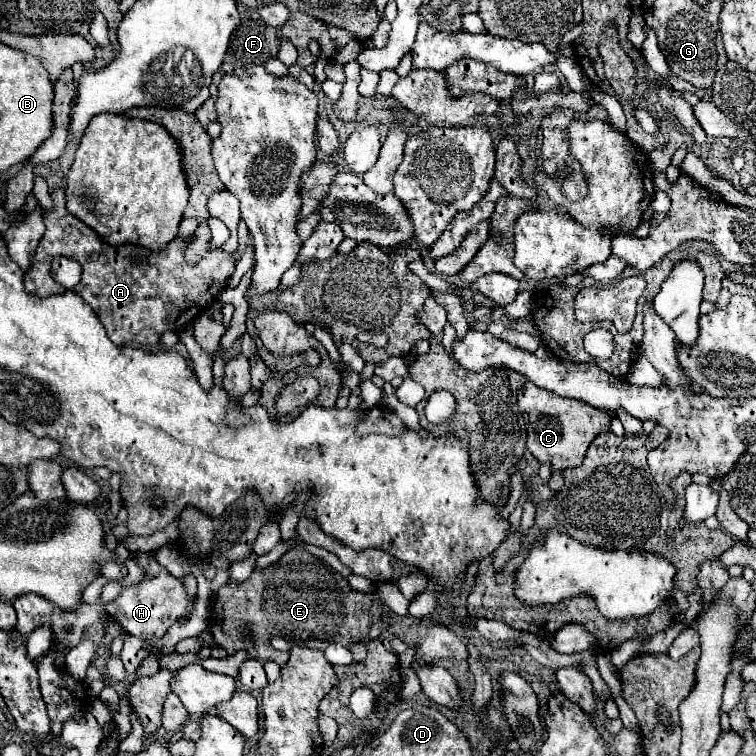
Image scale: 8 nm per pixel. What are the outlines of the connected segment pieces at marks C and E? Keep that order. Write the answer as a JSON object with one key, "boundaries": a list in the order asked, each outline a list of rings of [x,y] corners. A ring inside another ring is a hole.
{"boundaries":[[[[525,383],[519,389],[517,405],[527,423],[527,449],[539,463],[549,463],[553,471],[565,471],[567,467],[581,465],[593,437],[601,431],[609,431],[611,425],[609,413],[575,399],[563,399],[533,383]]],[[[293,547],[273,565],[253,571],[247,581],[227,581],[219,587],[211,609],[209,633],[229,655],[245,649],[251,659],[259,659],[261,663],[275,661],[283,667],[289,655],[273,649],[271,637],[283,637],[293,645],[313,647],[319,651],[325,651],[329,643],[351,647],[353,643],[367,639],[371,617],[379,617],[381,613],[383,605],[375,593],[367,595],[351,589],[347,579],[333,567],[325,565],[321,559],[303,551],[301,547]],[[241,625],[253,625],[251,633],[255,643],[241,641]]]]}

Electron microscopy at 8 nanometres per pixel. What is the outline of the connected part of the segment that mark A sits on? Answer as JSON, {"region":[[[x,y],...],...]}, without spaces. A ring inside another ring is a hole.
{"region":[[[55,189],[51,193],[51,199],[53,209],[49,211],[43,209],[31,193],[27,195],[23,209],[19,211],[19,219],[25,219],[29,217],[29,213],[39,211],[47,225],[45,235],[39,241],[39,249],[31,259],[31,267],[23,275],[25,289],[39,297],[63,293],[63,285],[49,275],[49,263],[63,255],[75,259],[77,263],[81,263],[83,273],[81,281],[73,287],[73,293],[79,293],[93,307],[115,345],[155,345],[163,331],[181,331],[199,313],[203,313],[211,301],[219,297],[235,269],[235,261],[231,259],[231,255],[223,253],[221,249],[213,249],[211,245],[199,265],[187,265],[183,259],[183,249],[191,241],[191,237],[177,237],[159,253],[151,253],[149,249],[143,249],[139,245],[111,247],[101,241],[93,229],[67,213],[63,189]]]}

